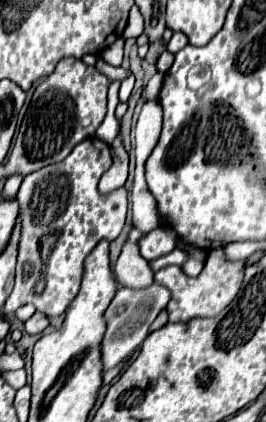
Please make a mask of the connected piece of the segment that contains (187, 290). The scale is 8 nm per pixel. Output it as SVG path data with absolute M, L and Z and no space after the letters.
M218 249L218 253L208 255L208 261L199 276L187 277L180 270L180 267L171 265L154 274L154 282L164 285L171 292L171 299L166 309L170 321L188 321L194 317L218 315L240 291L242 277L244 277L244 261L236 261L236 263L226 261L222 249Z

